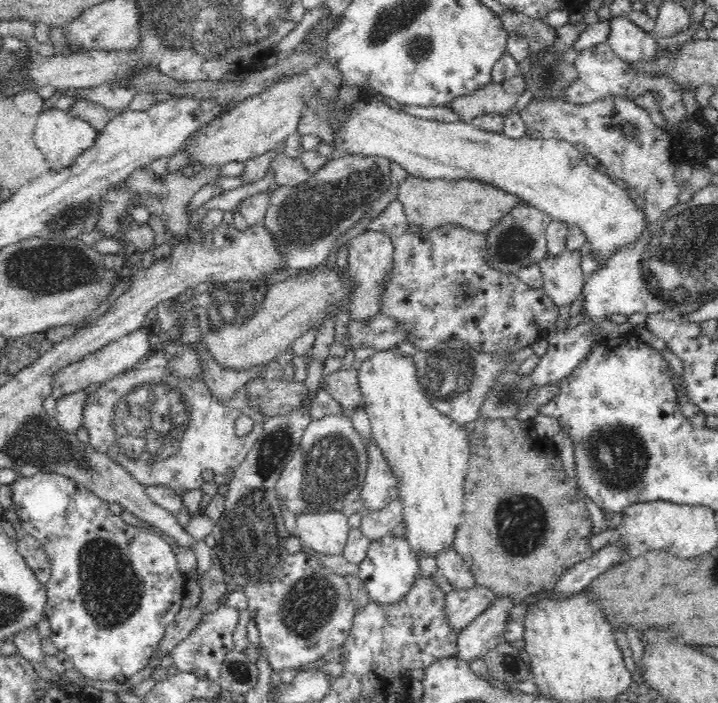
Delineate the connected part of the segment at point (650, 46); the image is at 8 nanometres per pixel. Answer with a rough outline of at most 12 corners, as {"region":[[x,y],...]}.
{"region":[[622,15],[612,20],[607,44],[630,65],[652,62],[654,34]]}

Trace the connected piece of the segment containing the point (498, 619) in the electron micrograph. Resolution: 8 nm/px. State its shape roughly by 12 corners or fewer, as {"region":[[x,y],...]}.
{"region":[[493,605],[458,635],[457,657],[471,663],[505,643],[515,605]]}

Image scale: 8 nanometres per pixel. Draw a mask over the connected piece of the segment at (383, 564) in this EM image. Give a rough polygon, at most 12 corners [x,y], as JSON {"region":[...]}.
{"region":[[404,536],[372,541],[358,577],[378,605],[397,605],[421,573]]}

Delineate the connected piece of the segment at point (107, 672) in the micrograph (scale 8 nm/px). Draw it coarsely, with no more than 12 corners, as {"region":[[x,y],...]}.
{"region":[[71,478],[9,484],[52,561],[50,640],[84,677],[154,665],[173,543]]}

